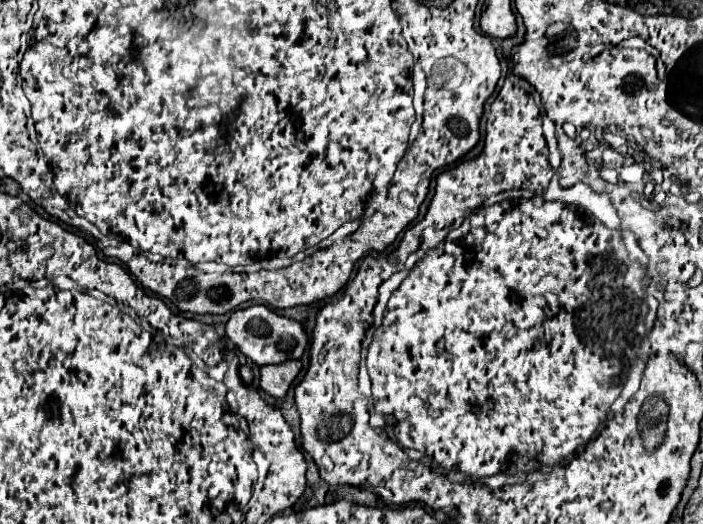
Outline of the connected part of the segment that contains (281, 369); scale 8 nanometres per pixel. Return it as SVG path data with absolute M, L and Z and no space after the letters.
M288 359L278 365L262 365L260 367L260 387L268 395L282 399L300 369L302 369L302 363L298 359Z

